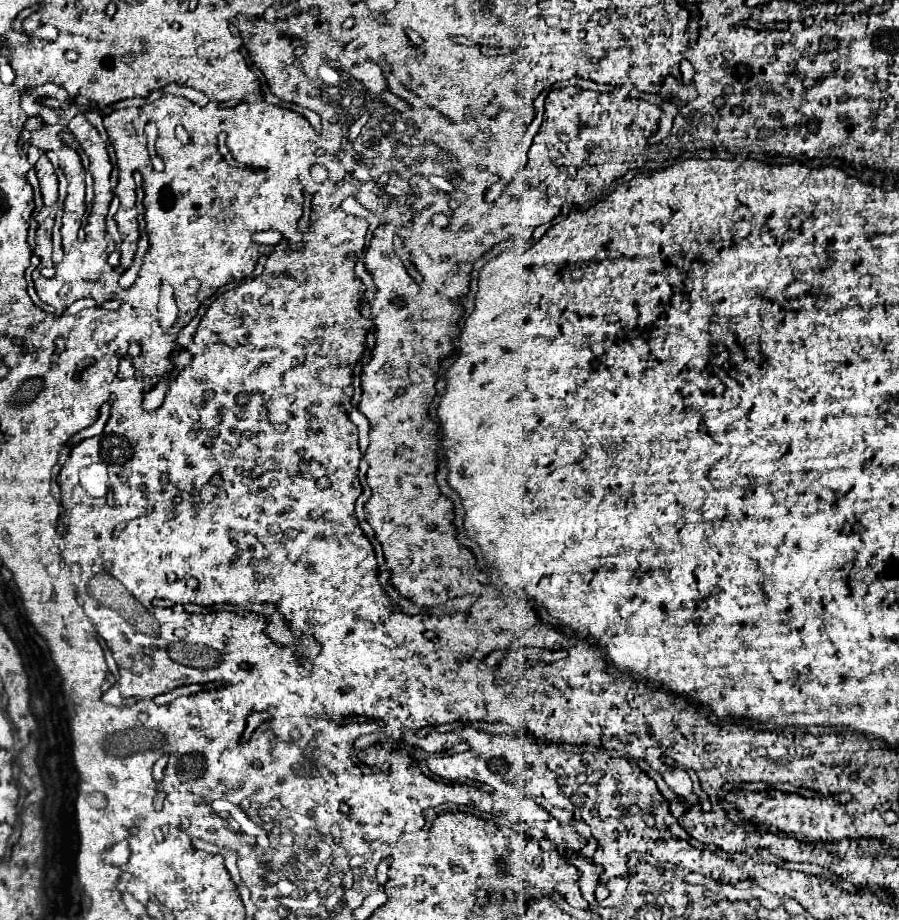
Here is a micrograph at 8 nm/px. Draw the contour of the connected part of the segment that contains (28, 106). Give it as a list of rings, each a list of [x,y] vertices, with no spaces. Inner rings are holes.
[[[30,89],[23,94],[21,97],[21,108],[25,111],[28,117],[33,117],[37,115],[37,102],[36,98],[33,97],[33,94],[30,94]]]

